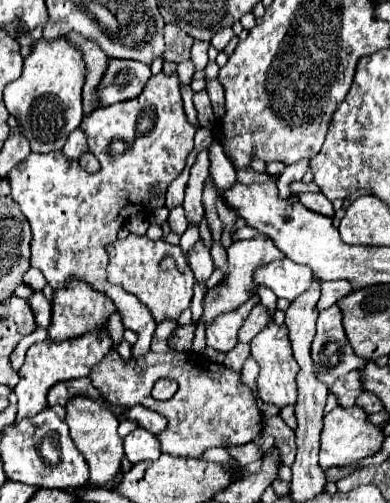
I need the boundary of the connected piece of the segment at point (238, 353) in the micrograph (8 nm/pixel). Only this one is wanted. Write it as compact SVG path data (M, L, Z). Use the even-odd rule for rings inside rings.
M238 343L232 351L228 351L226 353L226 365L228 367L236 367L236 371L238 369L242 369L242 363L244 363L244 359L250 355L250 347L248 345L242 345L242 343Z

